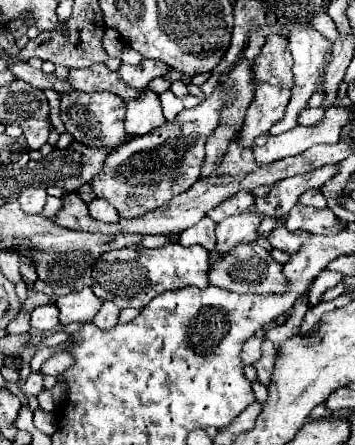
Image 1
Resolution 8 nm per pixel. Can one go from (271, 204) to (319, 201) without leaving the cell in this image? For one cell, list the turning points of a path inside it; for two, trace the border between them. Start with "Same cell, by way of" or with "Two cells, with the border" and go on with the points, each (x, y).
Two cells, with the border (298, 203), (301, 194), (304, 194), (307, 190), (321, 189)

